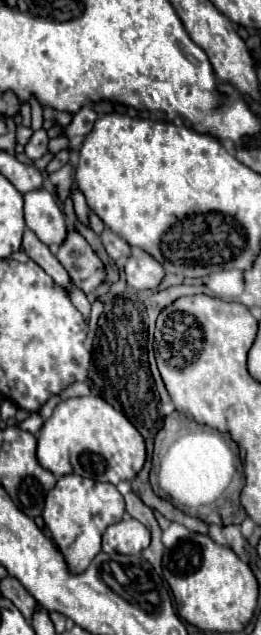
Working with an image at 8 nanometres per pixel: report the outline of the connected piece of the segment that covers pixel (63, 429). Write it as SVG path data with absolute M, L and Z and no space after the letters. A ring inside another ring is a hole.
M87 395L87 397L71 397L61 401L53 415L43 423L37 439L37 459L49 469L53 475L81 475L95 481L105 481L117 485L119 481L131 481L145 463L145 441L141 433L133 427L133 423L119 411L115 411L105 399Z

